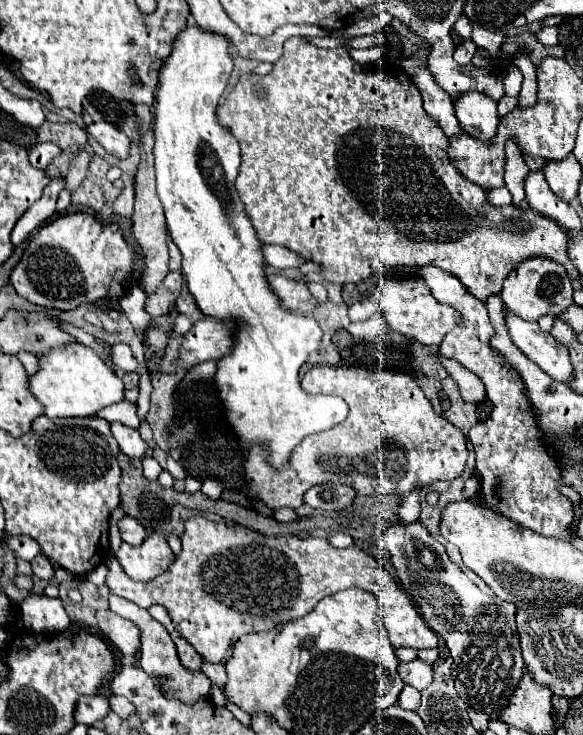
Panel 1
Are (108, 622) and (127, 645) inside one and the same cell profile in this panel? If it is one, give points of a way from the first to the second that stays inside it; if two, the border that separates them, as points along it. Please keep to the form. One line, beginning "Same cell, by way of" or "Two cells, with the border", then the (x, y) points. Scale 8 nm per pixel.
Same cell, by way of (122, 633)

